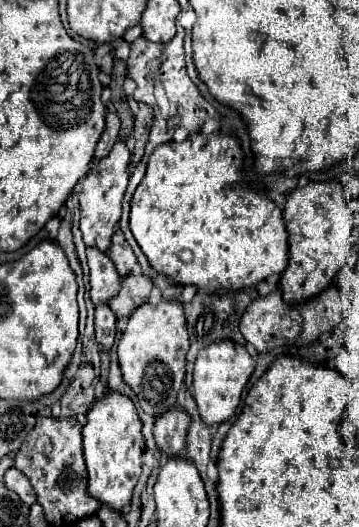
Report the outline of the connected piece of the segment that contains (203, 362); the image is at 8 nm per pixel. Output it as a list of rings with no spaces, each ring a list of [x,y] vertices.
[[[230,339],[210,343],[198,353],[198,359],[194,365],[194,391],[192,393],[198,403],[200,415],[208,425],[222,423],[234,415],[240,403],[240,395],[250,375],[254,373],[254,367],[256,367],[256,359],[248,353],[248,349]]]

